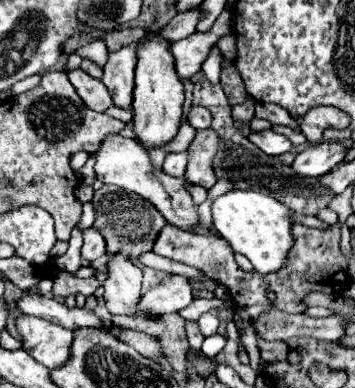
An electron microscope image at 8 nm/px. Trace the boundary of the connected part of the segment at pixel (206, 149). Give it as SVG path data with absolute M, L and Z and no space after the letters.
M205 128L205 130L195 134L193 142L187 148L189 162L187 162L185 178L189 182L199 184L207 190L217 182L217 176L213 172L211 162L219 150L219 142L221 142L221 138L217 136L217 132L213 128Z

